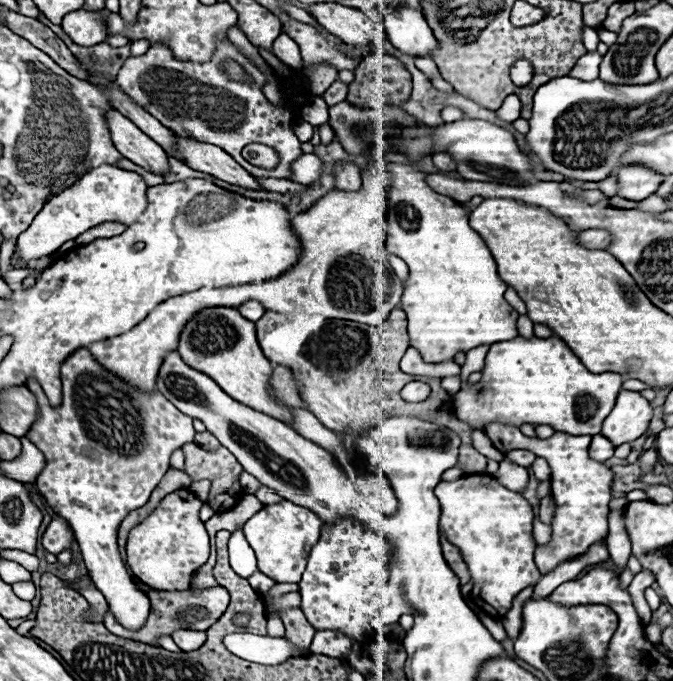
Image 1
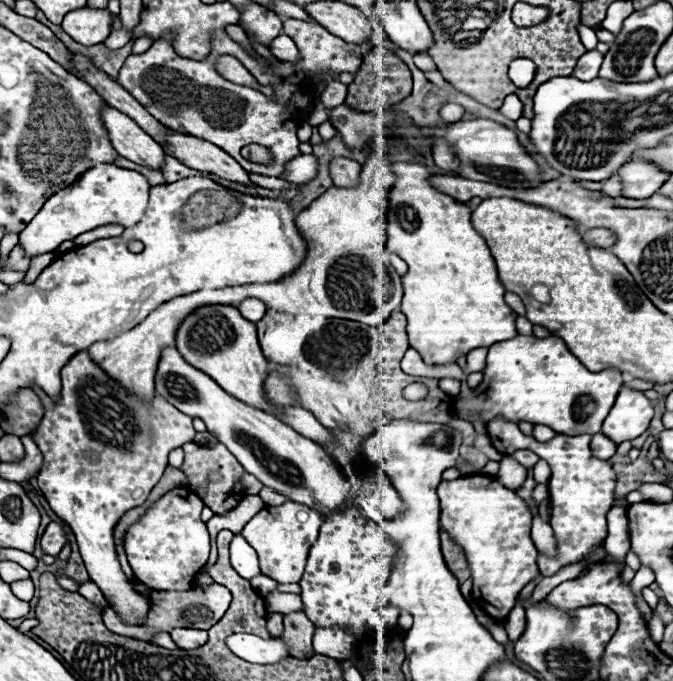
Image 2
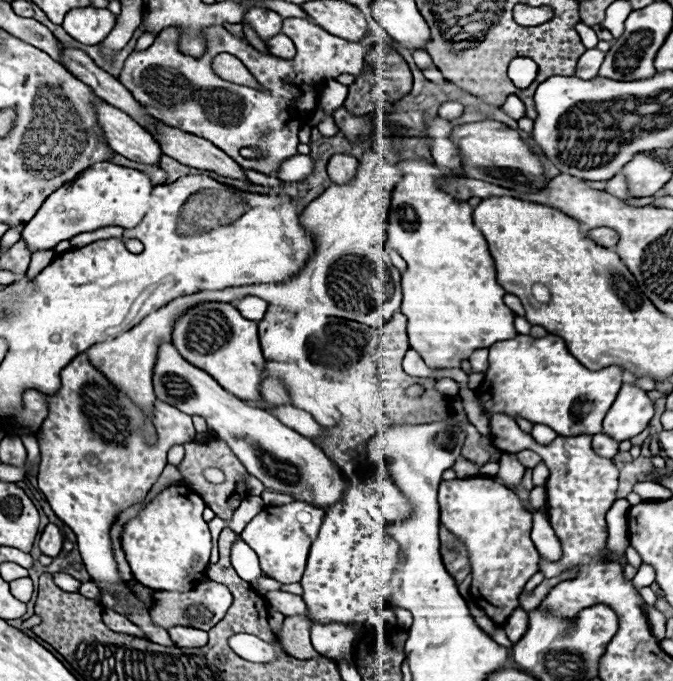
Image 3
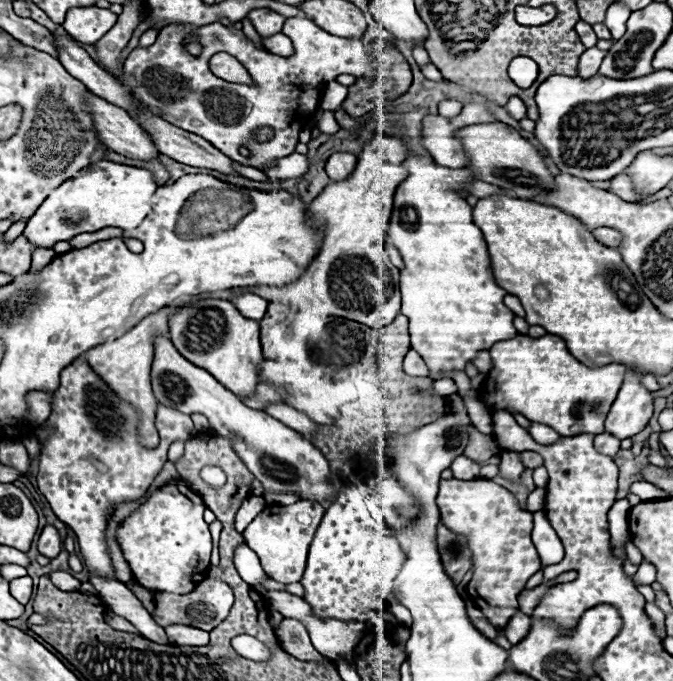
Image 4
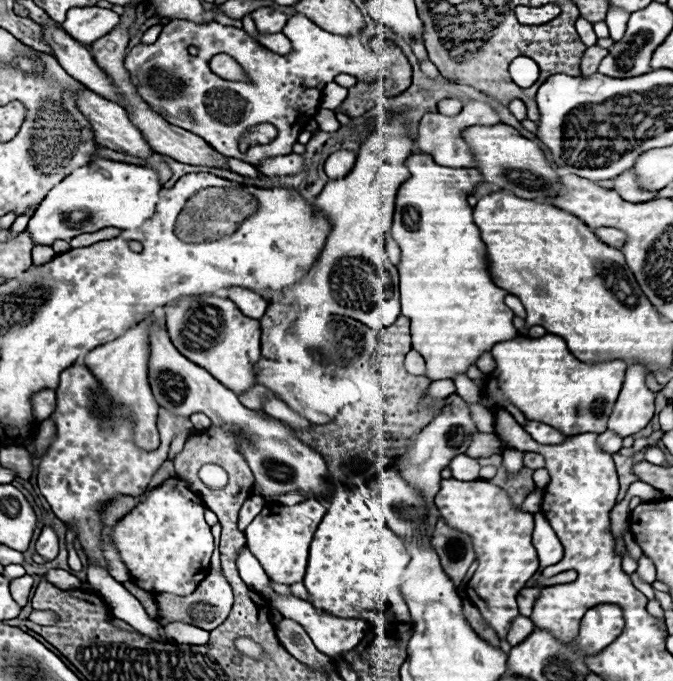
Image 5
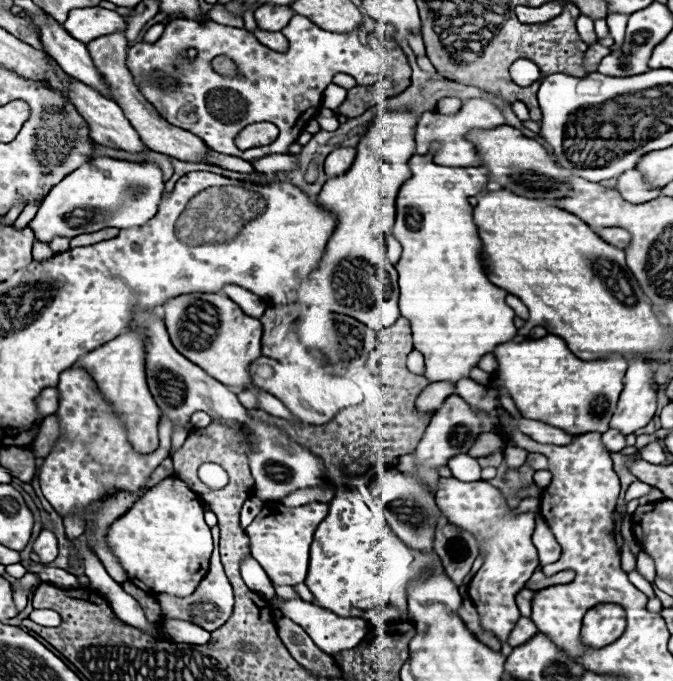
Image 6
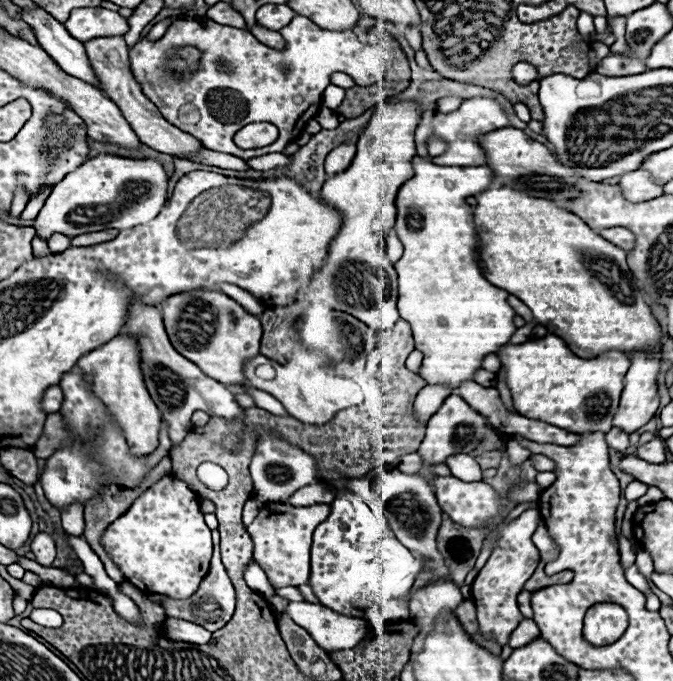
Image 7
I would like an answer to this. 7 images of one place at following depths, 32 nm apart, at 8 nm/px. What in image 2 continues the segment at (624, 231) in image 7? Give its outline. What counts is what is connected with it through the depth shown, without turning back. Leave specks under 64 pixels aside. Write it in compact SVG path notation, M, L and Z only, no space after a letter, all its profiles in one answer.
M592 228L592 230L584 232L584 240L586 240L588 244L598 246L598 248L610 248L610 246L614 246L616 236L614 236L614 232L610 232L608 228Z

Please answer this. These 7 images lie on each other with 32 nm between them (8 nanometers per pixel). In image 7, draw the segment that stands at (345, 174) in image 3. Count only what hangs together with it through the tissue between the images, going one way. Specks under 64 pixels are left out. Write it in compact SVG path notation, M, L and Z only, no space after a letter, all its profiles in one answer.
M340 144L326 158L326 174L334 176L344 172L352 164L354 156L356 156L356 144Z

